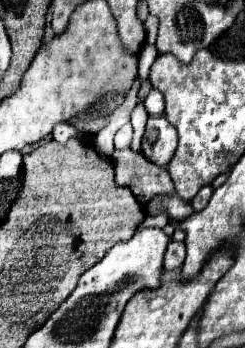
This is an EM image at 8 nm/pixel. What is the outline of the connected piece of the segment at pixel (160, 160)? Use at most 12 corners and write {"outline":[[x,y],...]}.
{"outline":[[149,117],[141,141],[149,161],[169,165],[177,129],[165,117]]}

